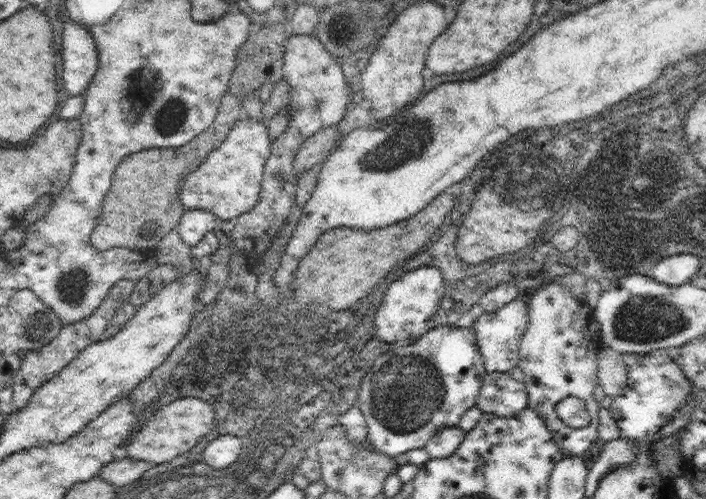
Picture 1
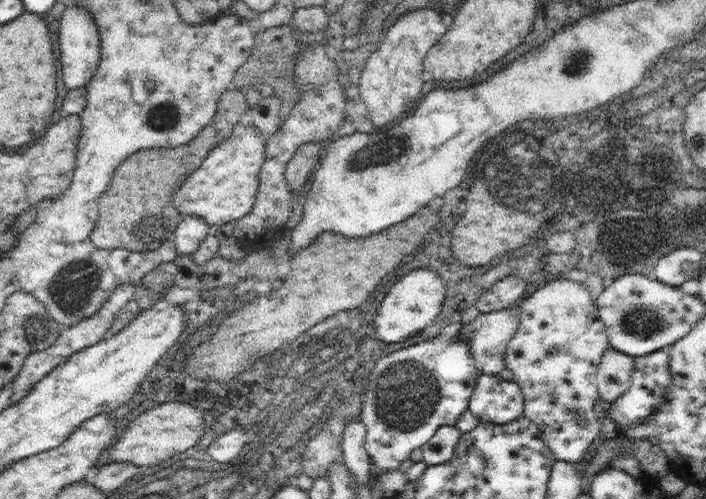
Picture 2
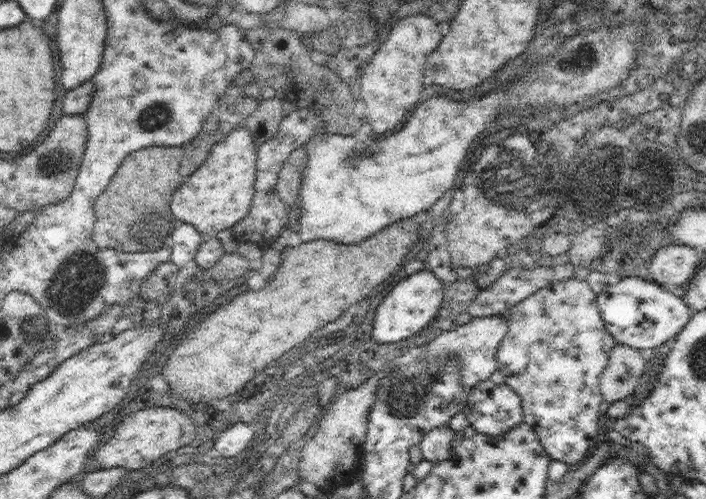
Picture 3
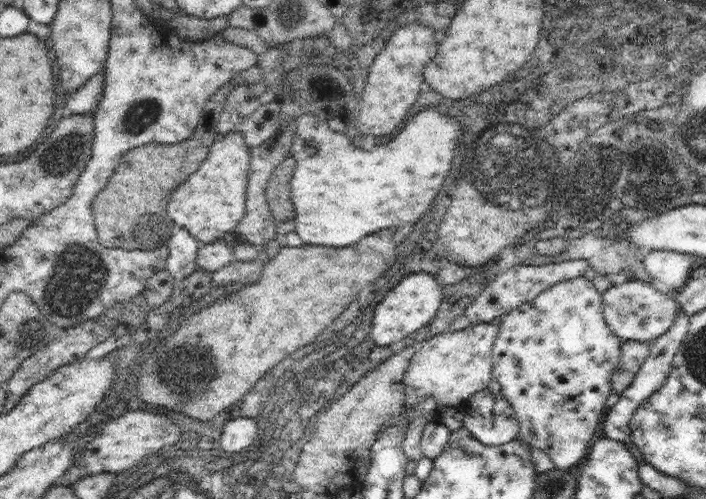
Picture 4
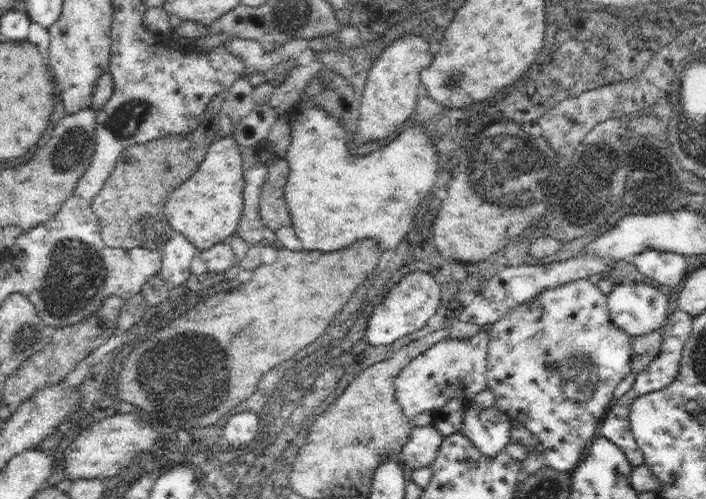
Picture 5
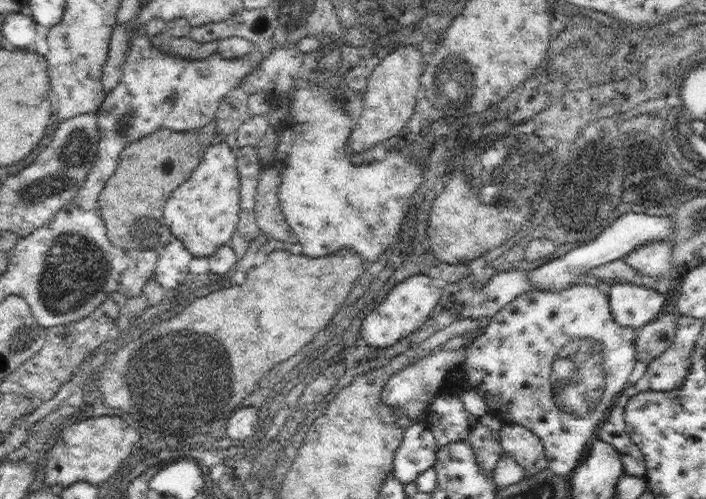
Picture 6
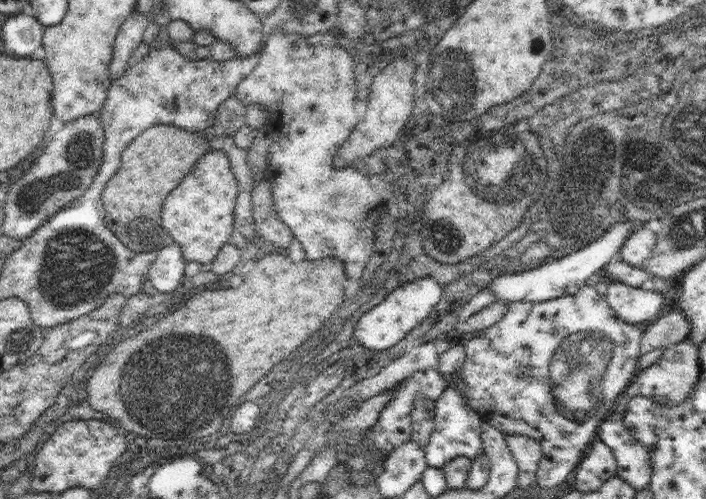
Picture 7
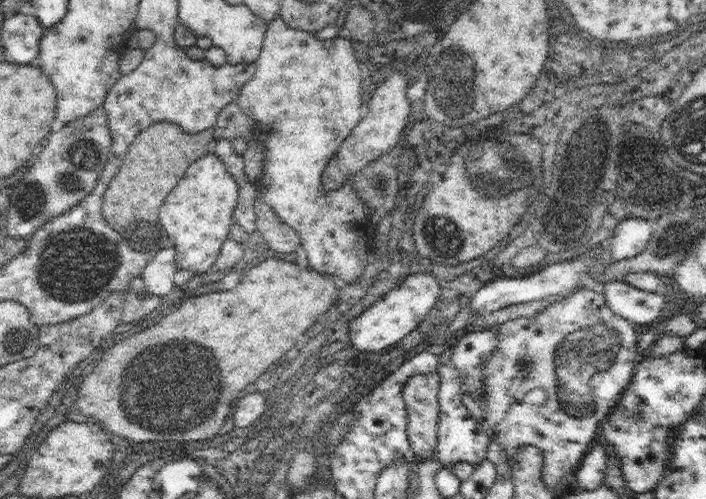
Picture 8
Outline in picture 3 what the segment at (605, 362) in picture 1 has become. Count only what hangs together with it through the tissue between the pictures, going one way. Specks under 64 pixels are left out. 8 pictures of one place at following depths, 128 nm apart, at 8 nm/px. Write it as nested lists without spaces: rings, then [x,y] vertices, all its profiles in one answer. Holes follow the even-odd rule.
[[[617,344],[612,349],[607,367],[600,377],[603,400],[613,403],[633,394],[651,358],[652,349],[640,350]]]

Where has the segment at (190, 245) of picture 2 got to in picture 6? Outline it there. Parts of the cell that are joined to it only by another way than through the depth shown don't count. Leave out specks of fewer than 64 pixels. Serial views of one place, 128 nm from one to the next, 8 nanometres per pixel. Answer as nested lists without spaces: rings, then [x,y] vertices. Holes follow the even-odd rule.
[[[176,240],[160,251],[156,261],[154,279],[167,294],[171,289],[177,288],[184,282],[189,273],[188,264],[193,257],[184,244],[182,242],[176,244]]]

